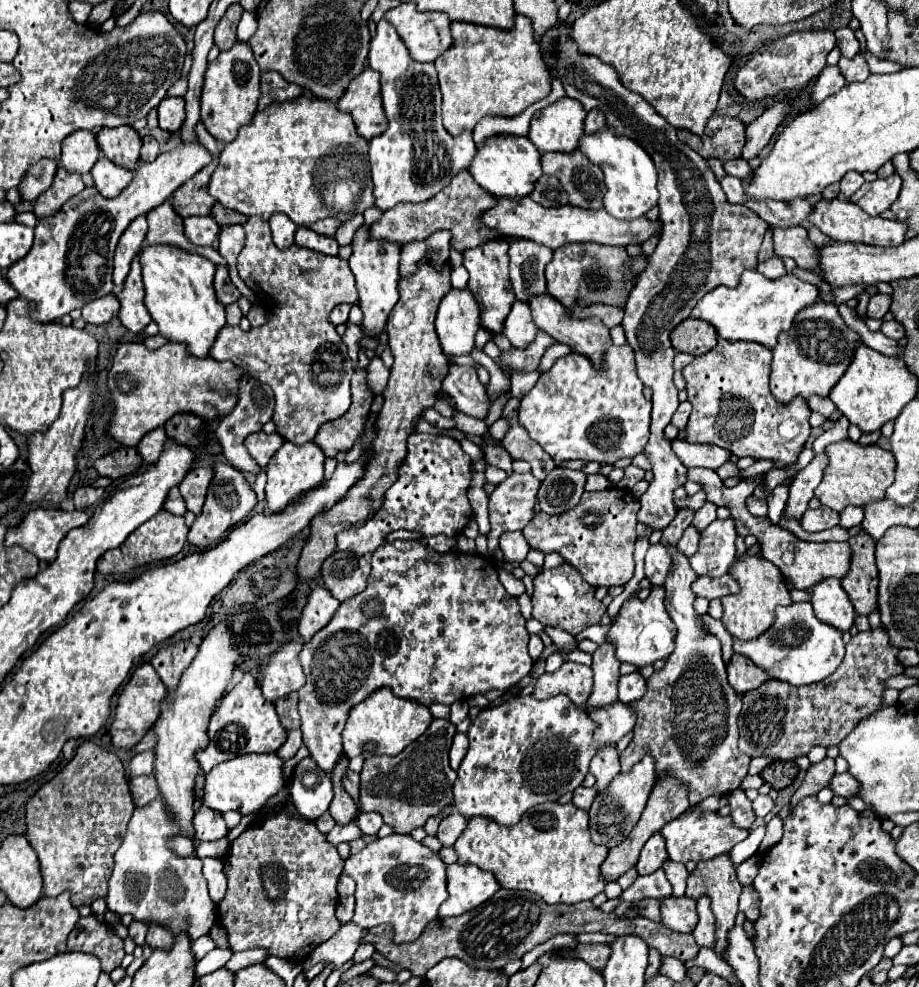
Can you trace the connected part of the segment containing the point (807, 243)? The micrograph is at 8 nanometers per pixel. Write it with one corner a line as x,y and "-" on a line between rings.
770,227
772,239
774,239
774,253
778,257
792,257
800,269
812,271
820,275
818,271
818,251
816,245
806,237
804,227

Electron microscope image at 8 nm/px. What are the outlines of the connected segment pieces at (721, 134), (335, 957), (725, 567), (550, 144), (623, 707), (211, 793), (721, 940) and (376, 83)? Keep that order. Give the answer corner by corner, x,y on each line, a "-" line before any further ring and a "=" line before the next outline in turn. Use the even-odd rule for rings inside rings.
714,115
709,119
704,137
680,129
678,139
704,159
720,159
722,163
738,159
746,143
742,121
722,115
=
352,921
344,923
344,925
338,929
338,935
332,937
330,941
326,941
324,945
320,945
320,947
312,953
312,957
302,963
302,967
308,969
308,965
314,967
314,965
320,963
320,961
328,961
328,963
334,965
334,971
340,969
344,963
348,963
348,961
354,957
354,951
356,951
356,945
358,945
358,943
356,943
356,937
360,937
362,933
364,933
364,931
358,929
=
728,517
724,521
716,519
706,531
700,535
700,549
694,557
690,557
690,565
698,575
722,577
730,571
736,561
736,527
734,519
=
564,97
534,115
528,137
540,153
572,153
584,135
584,115
576,99
=
622,701
612,703
612,707
600,707
600,711
592,711
588,717
600,725
596,729
596,743
600,747
604,743
616,743
622,739
628,731
634,729
636,723
636,713
628,703
=
262,753
262,755
238,755
230,761
216,765
206,775
206,789
204,789
204,805
226,813
238,811
242,815
254,813
266,805
270,797
274,797
284,785
284,761
276,753
=
728,853
718,855
714,859
706,861
706,863
698,863
696,871
690,873
690,877
688,877
686,895
690,899
700,899
702,895
706,895
712,901
712,911
716,915
716,955
720,955
720,957
722,957
722,953
726,949
726,935
732,929
734,919
738,915
738,897
740,897
740,891
742,891
742,885
736,879
736,869
734,869
734,863
732,863
732,859
730,859
=
366,67
338,99
338,109
354,117
356,131
366,141
386,131
386,115
380,99
380,75

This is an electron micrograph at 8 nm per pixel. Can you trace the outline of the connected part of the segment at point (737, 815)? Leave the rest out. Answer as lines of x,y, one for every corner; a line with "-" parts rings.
736,789
730,793
730,807
732,807
730,815
734,817
734,823
738,823
738,827
750,829
754,825
756,815
752,811
752,801
748,801
742,789

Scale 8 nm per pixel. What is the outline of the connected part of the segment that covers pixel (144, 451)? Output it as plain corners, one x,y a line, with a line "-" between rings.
158,427
158,429
144,435
144,439
138,443
136,451
146,463
154,465
162,453
162,449
164,449
164,441
166,441
166,433
162,427

